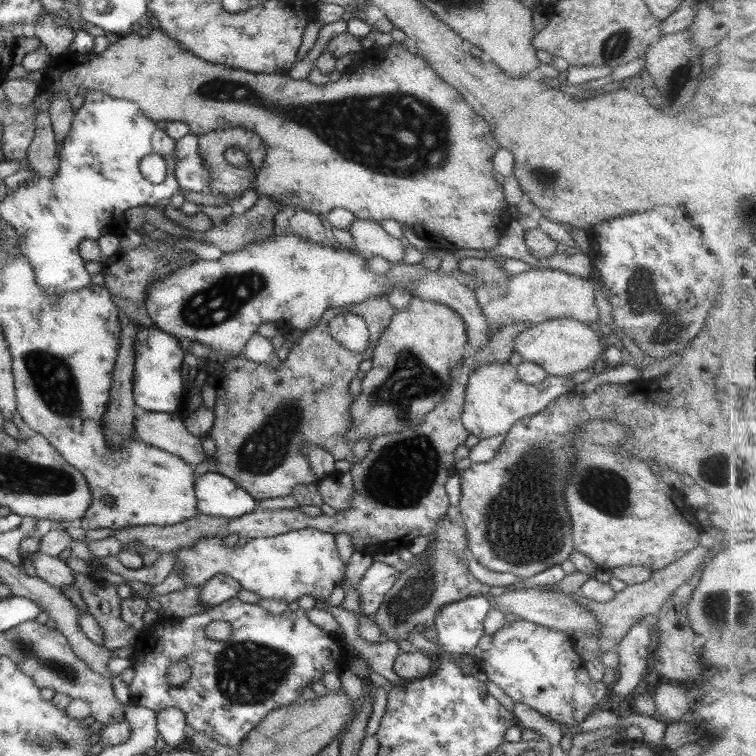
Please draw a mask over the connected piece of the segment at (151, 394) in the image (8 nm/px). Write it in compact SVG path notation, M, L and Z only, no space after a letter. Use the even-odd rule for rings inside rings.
M155 326L139 327L133 341L133 387L132 398L135 406L148 412L165 412L175 415L178 403L183 400L183 352L177 339Z

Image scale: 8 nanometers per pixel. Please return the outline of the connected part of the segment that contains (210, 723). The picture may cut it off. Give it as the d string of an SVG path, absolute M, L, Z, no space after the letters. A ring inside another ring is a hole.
M237 597L229 598L229 600L225 600L221 604L217 606L212 606L210 609L206 609L200 614L195 614L191 616L187 616L184 618L177 619L159 619L159 622L155 623L154 627L148 628L148 631L139 635L139 638L136 640L136 643L133 647L133 651L131 655L129 655L128 659L130 660L130 672L126 676L127 686L129 692L131 692L131 697L129 699L129 703L133 705L137 705L140 707L148 708L152 710L154 713L163 710L169 706L173 706L178 708L185 717L186 726L188 731L197 731L209 738L218 742L220 746L229 746L236 747L242 741L242 738L253 728L256 726L258 722L261 722L261 719L268 713L269 711L275 708L281 708L283 706L287 706L292 702L295 702L299 697L299 694L303 688L306 686L310 686L311 682L315 680L315 682L319 682L319 679L323 678L323 675L326 672L335 672L335 668L344 666L348 664L348 650L341 644L340 640L338 640L335 635L332 635L323 632L319 627L313 625L305 615L305 611L300 607L295 611L286 610L281 614L268 615L267 611L262 607L259 607L257 603L245 603L241 600L237 599ZM214 620L219 620L223 622L228 622L231 624L231 637L227 639L225 642L215 642L215 640L207 640L205 638L205 626L209 624L209 622L213 622ZM176 660L182 660L184 664L187 665L189 669L190 675L187 679L187 682L184 682L182 685L177 687L171 687L167 685L168 682L166 676L168 673L168 666L171 666Z

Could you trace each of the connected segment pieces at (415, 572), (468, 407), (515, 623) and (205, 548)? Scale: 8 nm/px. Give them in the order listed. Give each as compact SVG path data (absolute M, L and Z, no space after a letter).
M446 517L438 522L429 547L421 554L422 557L407 570L399 572L393 586L383 596L379 608L371 615L372 621L381 630L383 640L406 640L415 633L422 633L434 626L437 611L446 604L457 602L467 597L487 595L482 582L475 580L462 564L462 554L467 549L466 532L461 522L451 523Z
M509 363L481 365L468 376L460 420L463 429L479 439L504 436L517 420L541 412L557 396L572 393L574 388L567 377L547 375L540 385L531 385L517 380L515 366Z
M513 617L512 622L505 620L495 632L483 634L469 654L487 680L501 688L513 702L526 704L565 729L575 728L595 704L606 702L609 686L589 678L584 662L567 637L564 632Z
M302 528L296 531L285 532L277 536L261 537L248 540L242 547L228 547L223 545L223 537L211 536L200 538L193 546L177 550L174 555L174 565L172 570L183 572L184 581L194 587L205 584L209 578L217 573L225 573L236 580L240 588L254 592L259 598L265 600L282 600L283 602L295 602L299 596L309 594L315 600L325 600L329 598L331 590L341 584L343 572L346 564L343 564L332 534L321 532L315 529Z

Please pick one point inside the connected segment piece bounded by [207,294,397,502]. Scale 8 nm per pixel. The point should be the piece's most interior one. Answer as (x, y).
(263, 417)

